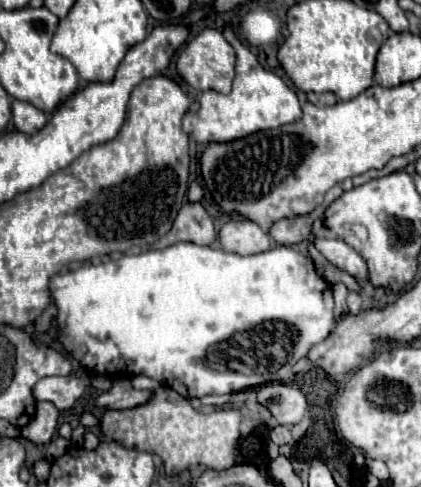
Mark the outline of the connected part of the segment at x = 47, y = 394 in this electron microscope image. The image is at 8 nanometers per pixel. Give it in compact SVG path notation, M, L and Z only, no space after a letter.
M48 376L36 382L32 394L36 400L52 402L58 410L68 410L82 396L82 392L90 386L90 378L70 376Z

